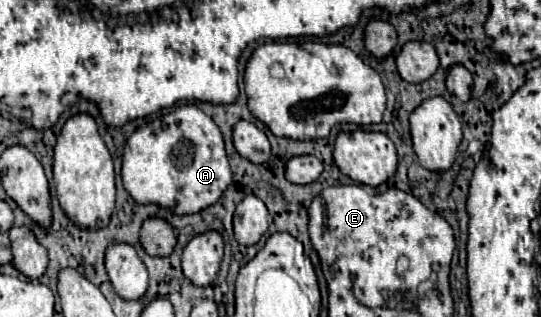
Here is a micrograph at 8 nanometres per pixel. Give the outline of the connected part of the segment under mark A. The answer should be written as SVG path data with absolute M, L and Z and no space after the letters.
M180 105L172 113L140 125L124 145L122 181L124 189L134 197L136 203L156 203L160 207L172 209L178 215L196 213L208 205L214 205L232 181L232 171L218 125L196 105Z

